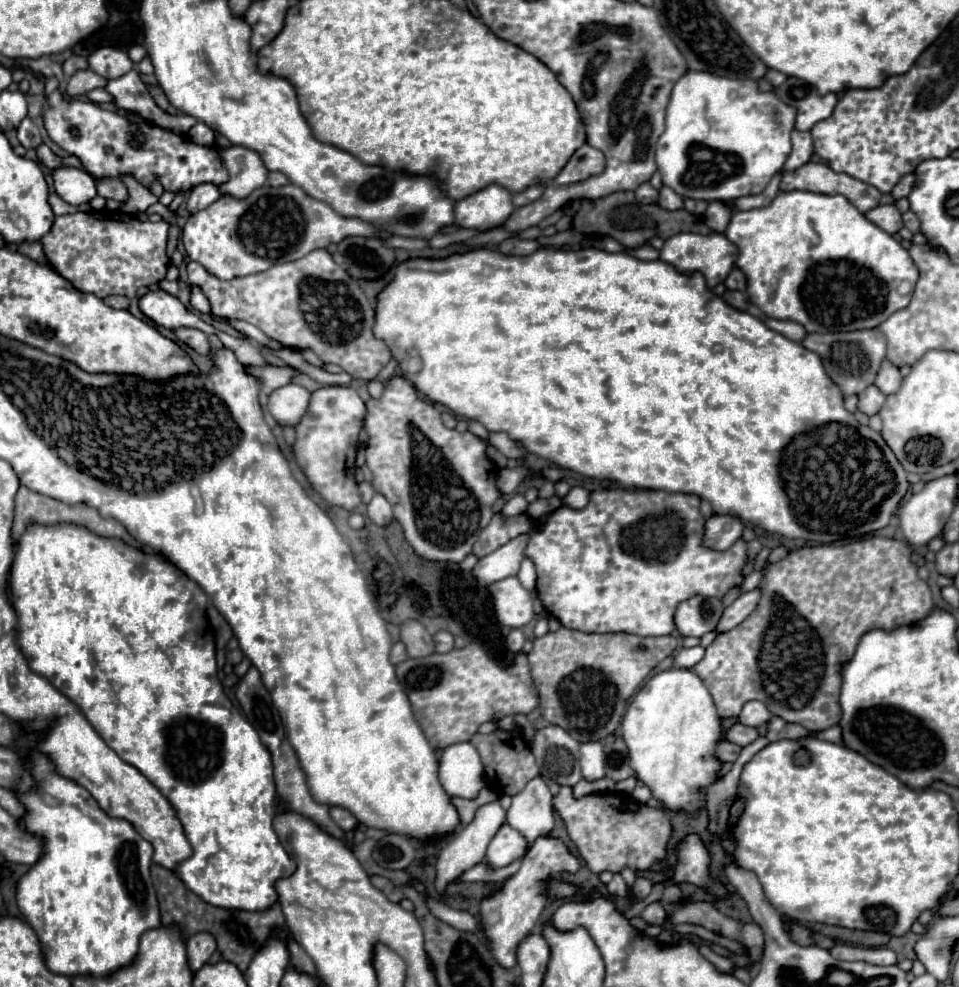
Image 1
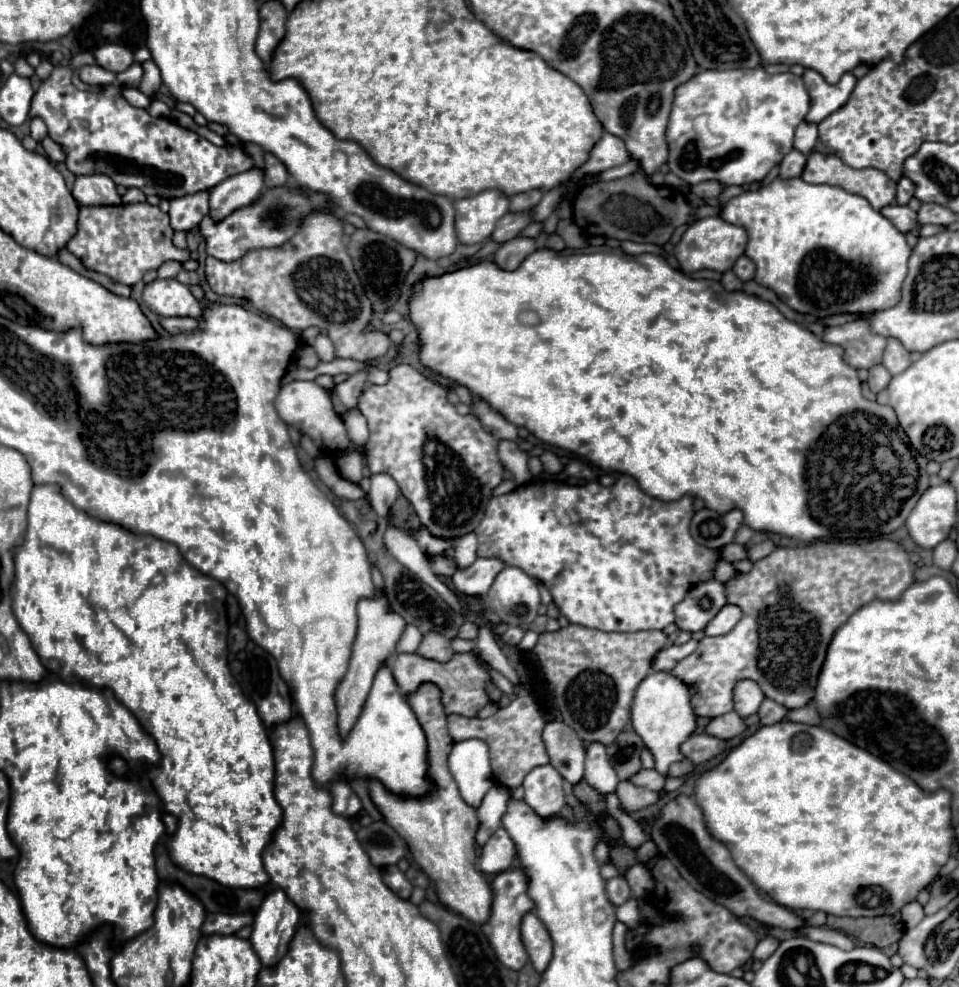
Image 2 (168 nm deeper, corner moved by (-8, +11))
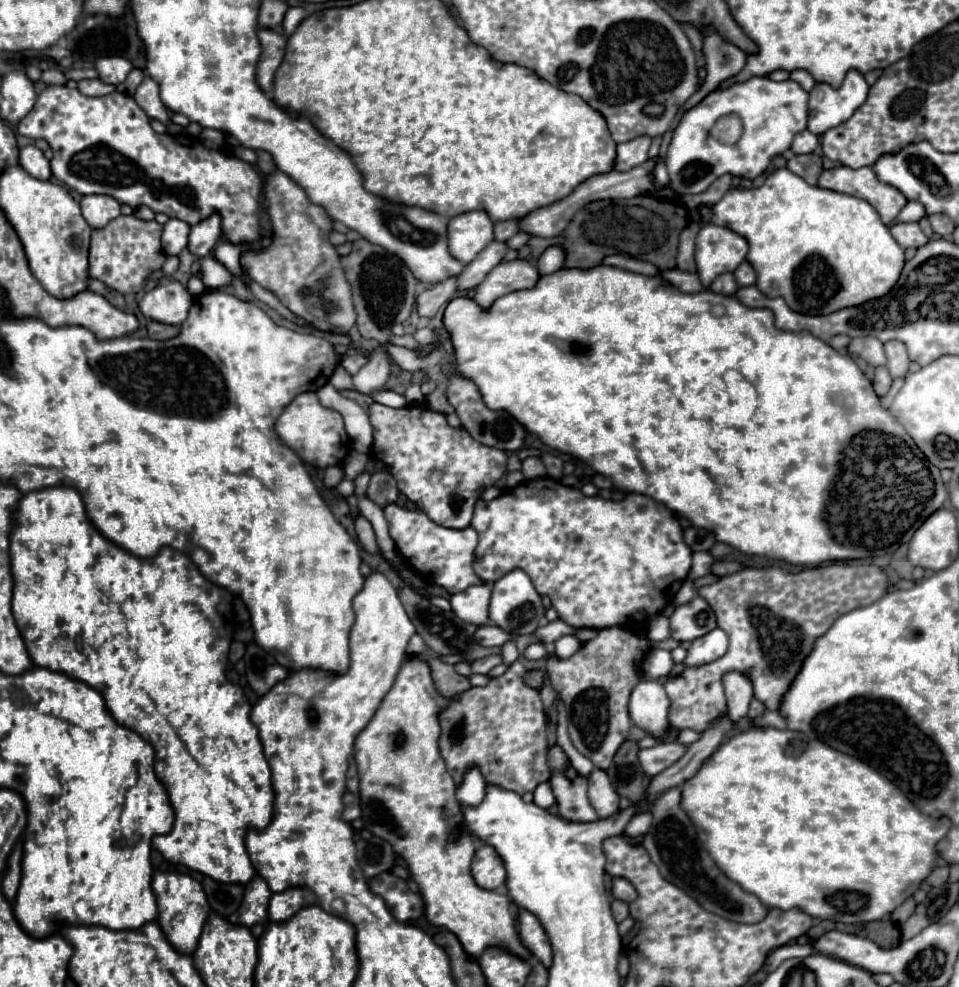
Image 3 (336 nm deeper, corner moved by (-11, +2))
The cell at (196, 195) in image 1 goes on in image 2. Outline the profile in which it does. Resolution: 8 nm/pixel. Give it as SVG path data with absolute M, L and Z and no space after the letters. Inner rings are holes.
M200 191L194 195L170 199L170 227L174 231L188 233L196 225L200 225L200 219L208 215L208 193Z

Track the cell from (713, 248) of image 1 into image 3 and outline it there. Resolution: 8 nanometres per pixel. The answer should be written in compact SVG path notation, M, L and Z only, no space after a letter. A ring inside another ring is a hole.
M703 224L695 238L695 264L697 274L705 288L725 272L735 272L735 268L747 256L747 240L731 228L717 224Z

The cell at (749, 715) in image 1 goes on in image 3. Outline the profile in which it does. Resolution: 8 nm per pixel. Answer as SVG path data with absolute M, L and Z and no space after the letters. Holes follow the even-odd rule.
M729 672L723 678L725 696L727 696L727 708L729 718L733 722L739 722L741 718L747 718L751 700L753 700L753 686L741 672Z

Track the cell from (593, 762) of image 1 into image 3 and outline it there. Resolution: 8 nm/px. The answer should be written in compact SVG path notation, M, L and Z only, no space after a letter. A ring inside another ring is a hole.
M595 768L589 778L589 800L591 806L597 810L599 818L609 818L619 810L619 794L615 792L615 788L611 788L609 776L605 770Z

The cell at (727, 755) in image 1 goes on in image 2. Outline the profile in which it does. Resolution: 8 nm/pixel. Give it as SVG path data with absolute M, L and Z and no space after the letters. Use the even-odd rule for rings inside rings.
M692 733L682 745L680 745L680 753L686 755L688 759L692 759L694 765L708 761L712 757L716 757L724 747L722 739L710 737L706 733Z

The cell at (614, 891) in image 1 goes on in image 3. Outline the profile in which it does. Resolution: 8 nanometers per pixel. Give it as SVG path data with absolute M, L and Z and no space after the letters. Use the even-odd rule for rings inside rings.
M613 900L611 902L611 910L613 910L613 918L617 920L617 922L621 922L621 920L625 920L627 916L629 916L629 906L627 906L627 902L623 902L623 900Z

